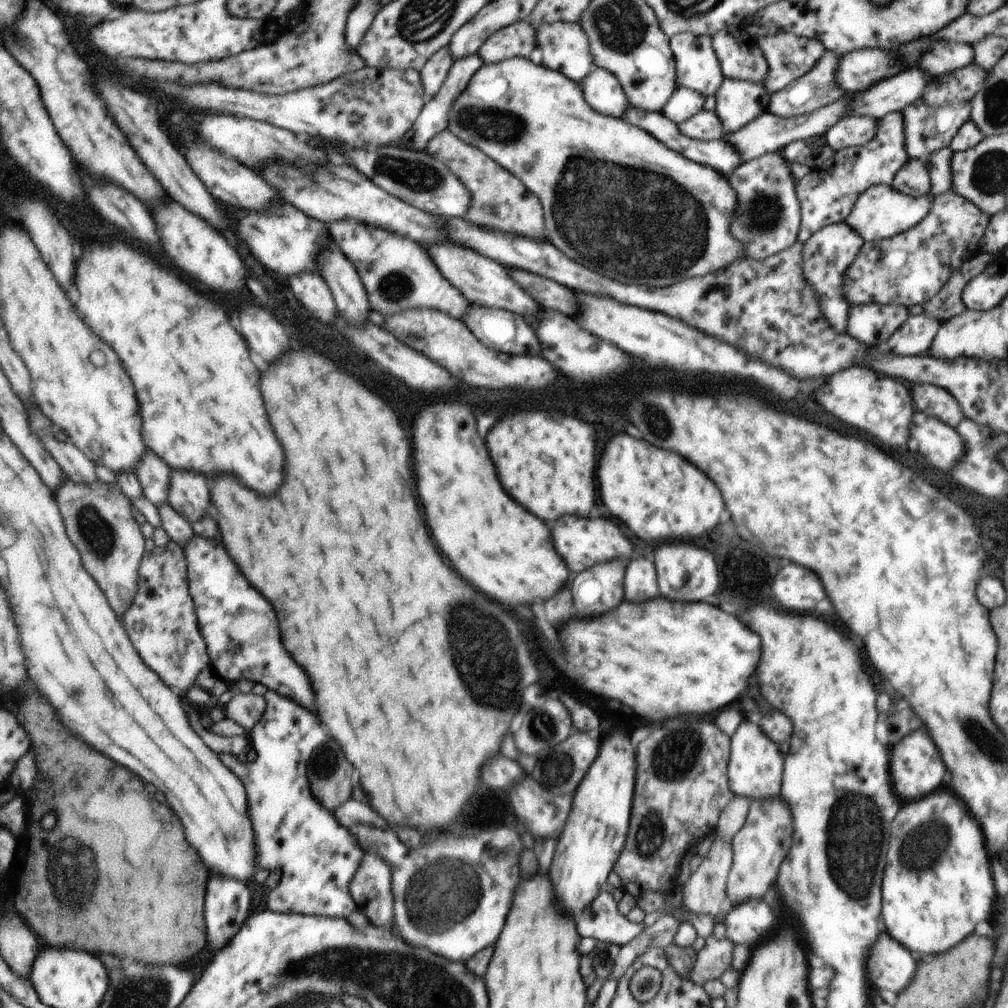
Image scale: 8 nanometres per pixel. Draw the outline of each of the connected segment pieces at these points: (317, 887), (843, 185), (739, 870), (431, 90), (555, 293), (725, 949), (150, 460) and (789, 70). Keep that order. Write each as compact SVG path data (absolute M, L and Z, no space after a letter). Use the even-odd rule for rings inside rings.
M271 690L264 696L267 710L261 722L249 733L259 758L255 762L241 762L237 755L223 753L221 756L247 784L253 826L259 836L259 862L263 868L283 868L287 894L299 892L299 912L347 918L356 908L349 886L361 867L363 850L355 836L351 836L350 828L339 824L333 812L315 797L307 778L313 750L325 744L329 736L309 708Z
M891 112L878 120L877 131L869 142L861 147L834 151L829 168L810 169L803 178L795 182L795 190L801 203L797 240L805 243L819 228L844 221L863 191L877 184L890 186L893 176L905 162L907 152L903 138L903 117L899 112Z
M779 795L771 799L751 799L743 826L731 839L733 858L725 883L726 907L745 900L762 898L773 884L779 864L791 846L791 816Z
M446 47L441 48L429 57L429 60L419 71L425 101L438 94L438 90L445 82L453 64L453 58L449 56L449 50Z
M507 267L506 271L511 272L511 278L515 284L519 284L521 288L527 288L527 292L531 292L531 296L535 296L535 300L539 300L543 308L555 310L567 318L575 318L575 310L579 308L579 304L575 302L575 294L569 288L563 288L553 280L547 280L523 270L511 270Z
M706 938L704 946L696 952L695 962L687 974L693 984L702 985L707 980L717 980L731 966L733 944L727 938Z
M147 448L135 472L143 485L144 496L157 506L168 502L171 468L161 456L157 456L153 450Z
M776 33L775 35L761 35L754 38L756 44L762 49L762 55L769 65L769 74L762 85L765 99L771 98L771 94L782 91L789 83L793 83L801 75L805 75L815 63L825 54L826 47L818 40L795 36L793 33Z

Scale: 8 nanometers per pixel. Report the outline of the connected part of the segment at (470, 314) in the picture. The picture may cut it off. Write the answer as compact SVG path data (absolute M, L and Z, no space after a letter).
M470 304L462 323L491 350L509 355L539 354L541 346L521 315Z

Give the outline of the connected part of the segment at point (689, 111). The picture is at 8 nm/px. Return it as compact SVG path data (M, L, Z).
M677 87L660 113L675 124L685 122L703 109L704 97L687 87Z

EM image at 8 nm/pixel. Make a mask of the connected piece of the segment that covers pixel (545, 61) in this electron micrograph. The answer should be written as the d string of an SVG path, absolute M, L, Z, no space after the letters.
M558 22L535 28L536 46L541 50L541 65L579 82L594 70L590 41L578 23Z

